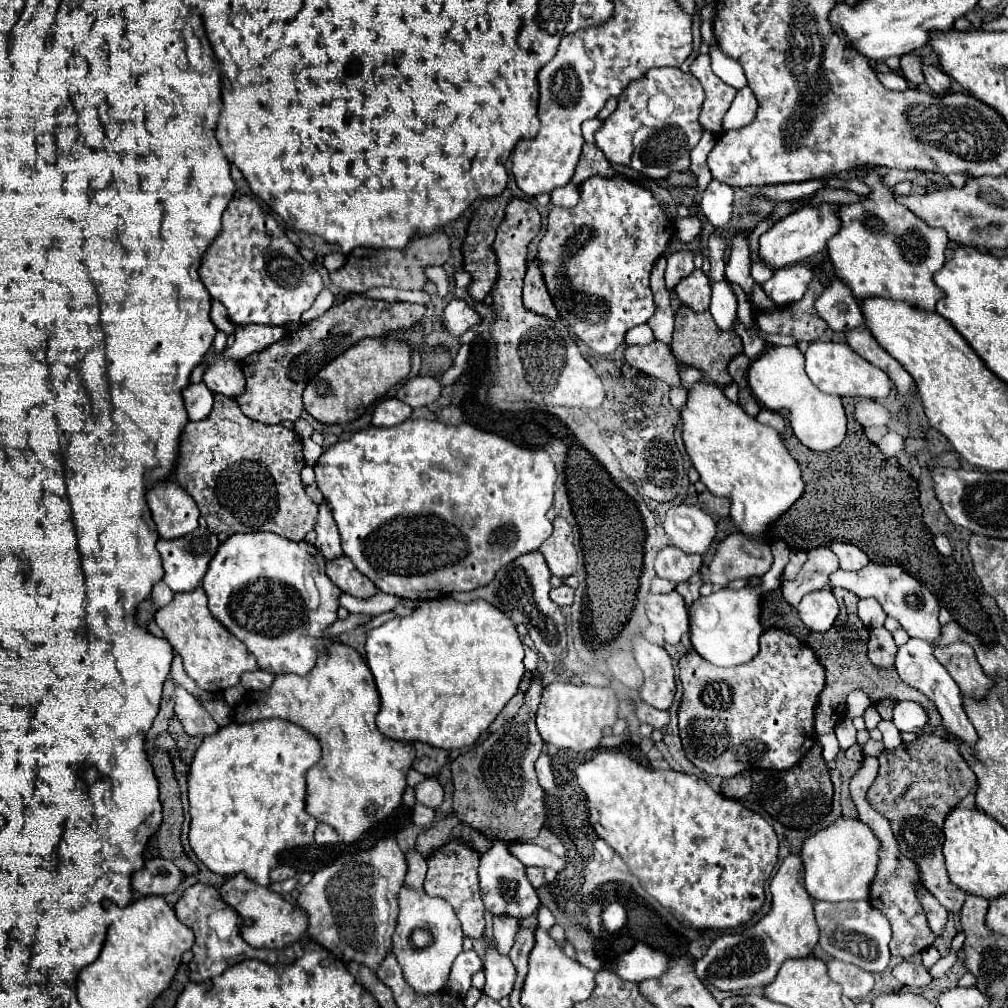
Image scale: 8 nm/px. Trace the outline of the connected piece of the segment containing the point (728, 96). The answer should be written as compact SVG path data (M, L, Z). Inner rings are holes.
M699 54L695 62L691 64L691 74L701 82L705 90L705 102L699 116L699 124L703 130L721 136L725 132L723 118L737 94L737 90L729 84L725 84L715 72L711 70L711 58L709 54Z

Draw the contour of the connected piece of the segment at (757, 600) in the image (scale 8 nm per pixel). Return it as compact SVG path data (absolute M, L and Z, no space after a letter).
M773 542L771 552L775 556L773 568L763 576L761 584L757 586L745 586L741 590L721 588L709 596L701 596L697 604L689 608L689 620L691 620L691 644L693 648L711 664L717 666L739 666L749 662L759 652L759 638L763 634L761 628L761 606L765 596L781 588L781 572L789 560L789 546L783 542Z

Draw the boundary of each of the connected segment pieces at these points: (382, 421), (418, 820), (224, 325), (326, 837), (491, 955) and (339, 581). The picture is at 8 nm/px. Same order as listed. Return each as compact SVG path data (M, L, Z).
M389 398L385 402L381 402L375 412L373 412L373 424L375 426L385 426L385 428L391 428L391 426L397 426L405 420L409 420L411 416L411 408L397 400L397 398Z
M416 805L412 809L412 820L420 828L427 829L435 821L435 812L424 805Z
M213 300L213 306L211 306L211 320L213 320L213 324L215 324L221 332L225 332L225 334L233 334L233 332L235 332L235 326L231 324L231 320L229 320L229 316L227 316L225 306L223 306L221 302L217 302L217 300Z
M319 824L315 832L315 842L319 846L337 846L341 844L341 838L333 828L329 828L329 824Z
M489 940L487 944L489 944L489 950L485 954L485 968L483 968L487 982L485 982L483 992L493 1000L501 1000L509 996L509 992L513 990L515 968L507 956L497 954L493 940Z
M347 556L327 562L327 576L333 580L335 586L341 588L341 592L347 592L359 600L367 600L379 594L379 588L367 576L357 572L357 568Z

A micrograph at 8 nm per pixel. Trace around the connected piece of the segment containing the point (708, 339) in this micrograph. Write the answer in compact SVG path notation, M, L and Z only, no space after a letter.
M679 306L677 314L675 314L671 350L685 368L699 368L713 384L717 384L719 388L725 388L733 382L731 376L727 374L727 366L735 356L739 356L743 352L743 346L741 346L741 338L735 332L719 330L709 312L697 314L687 306Z

